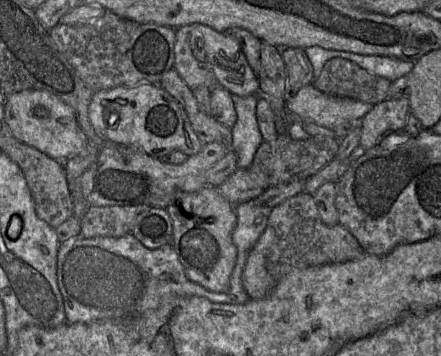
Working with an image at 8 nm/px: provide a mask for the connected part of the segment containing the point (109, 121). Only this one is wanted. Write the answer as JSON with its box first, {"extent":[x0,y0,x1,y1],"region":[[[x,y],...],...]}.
{"extent":[88,83,203,158],"region":[[[141,83],[94,92],[88,115],[95,133],[105,142],[130,146],[156,158],[173,151],[190,157],[203,145],[183,106],[159,85]]]}

